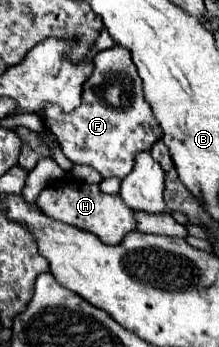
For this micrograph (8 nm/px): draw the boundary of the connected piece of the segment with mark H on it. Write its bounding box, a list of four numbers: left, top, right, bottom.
[38,185,136,245]

